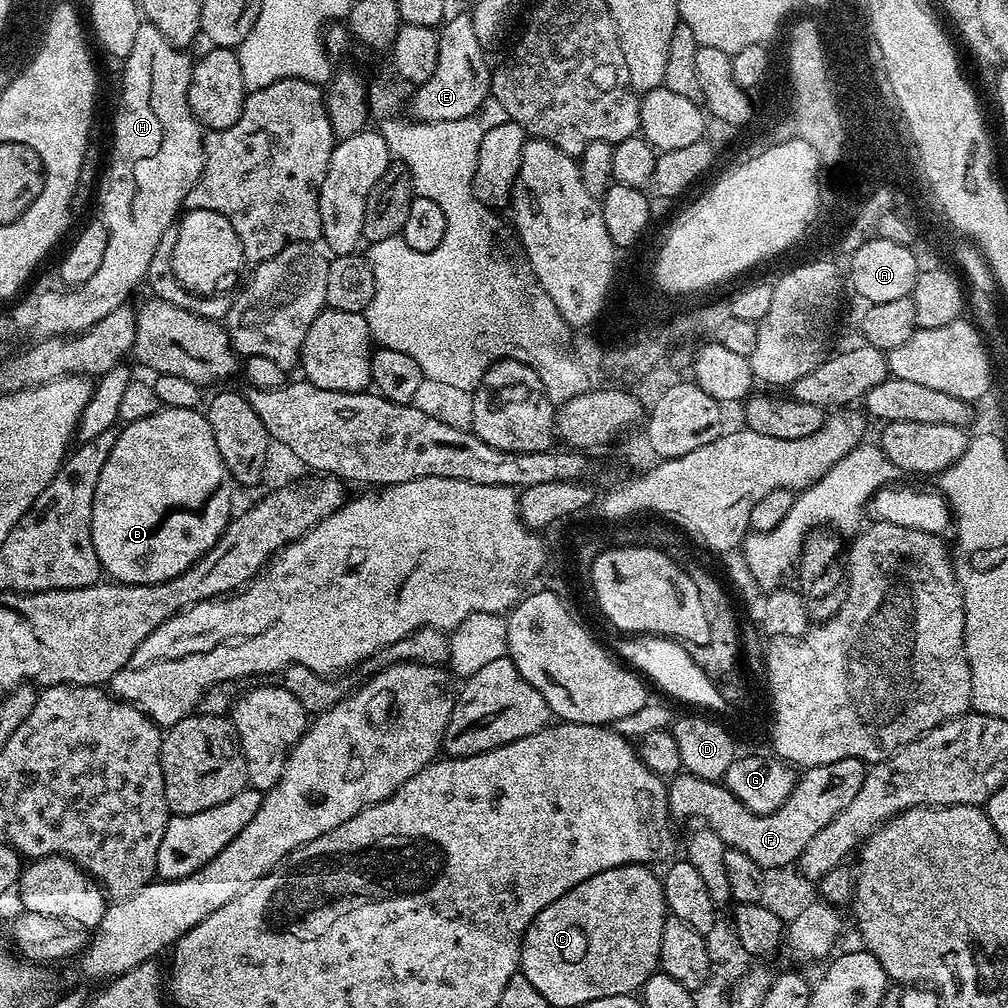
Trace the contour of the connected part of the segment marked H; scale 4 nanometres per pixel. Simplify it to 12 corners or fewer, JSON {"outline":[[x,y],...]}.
{"outline":[[144,22],[123,57],[109,234],[86,281],[41,294],[71,338],[129,303],[204,172],[193,57]]}

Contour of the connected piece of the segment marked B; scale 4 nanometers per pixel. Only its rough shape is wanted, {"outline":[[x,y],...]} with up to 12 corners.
{"outline":[[203,411],[119,429],[94,490],[98,562],[181,576],[233,519]]}

